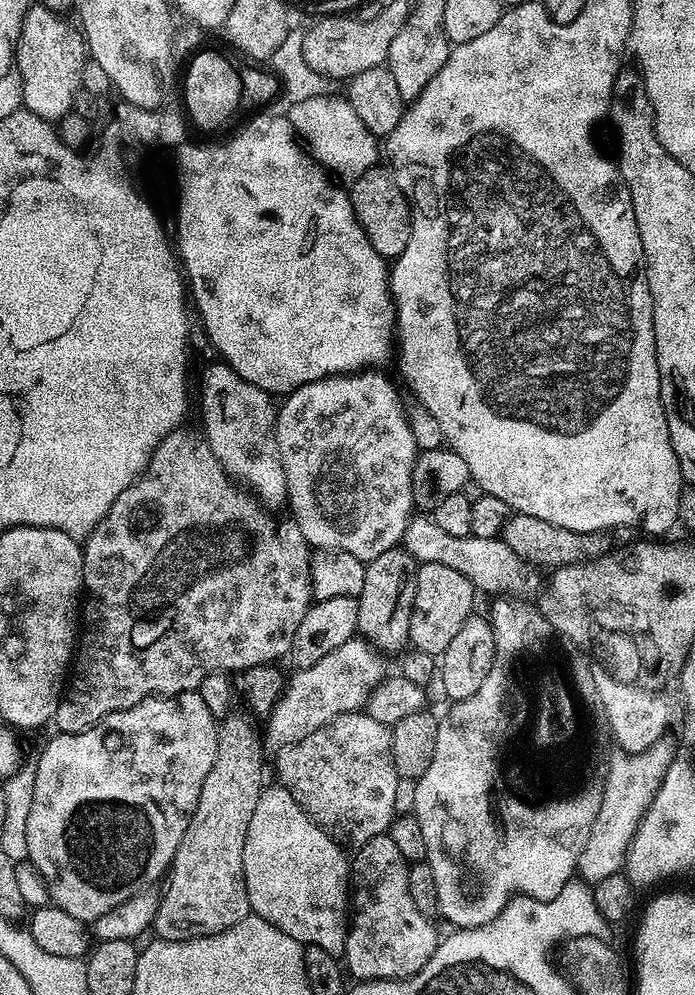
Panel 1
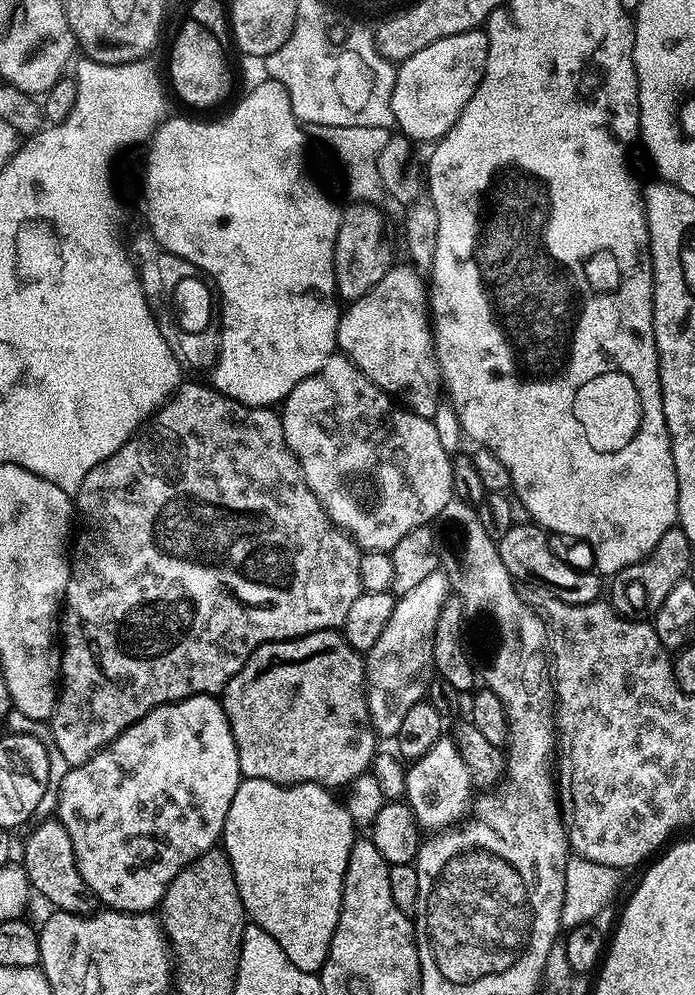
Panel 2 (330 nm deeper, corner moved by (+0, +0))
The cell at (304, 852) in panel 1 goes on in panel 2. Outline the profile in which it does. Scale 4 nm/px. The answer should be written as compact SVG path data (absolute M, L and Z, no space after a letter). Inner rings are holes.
M241 779L238 790L234 790L234 802L230 802L230 810L226 810L226 822L222 837L222 851L228 856L230 866L234 870L234 882L238 886L238 894L242 898L242 906L247 919L262 930L266 930L266 934L270 934L270 938L274 938L274 942L278 942L278 946L282 946L286 958L290 958L290 962L294 962L294 966L298 966L298 970L315 973L319 973L321 966L326 962L330 942L334 938L334 930L338 926L338 918L342 910L342 886L346 878L346 862L350 858L354 839L354 833L352 833L354 825L347 807L341 801L339 804L332 796L335 795L329 789L322 787L321 784L287 785L275 784L269 780Z

